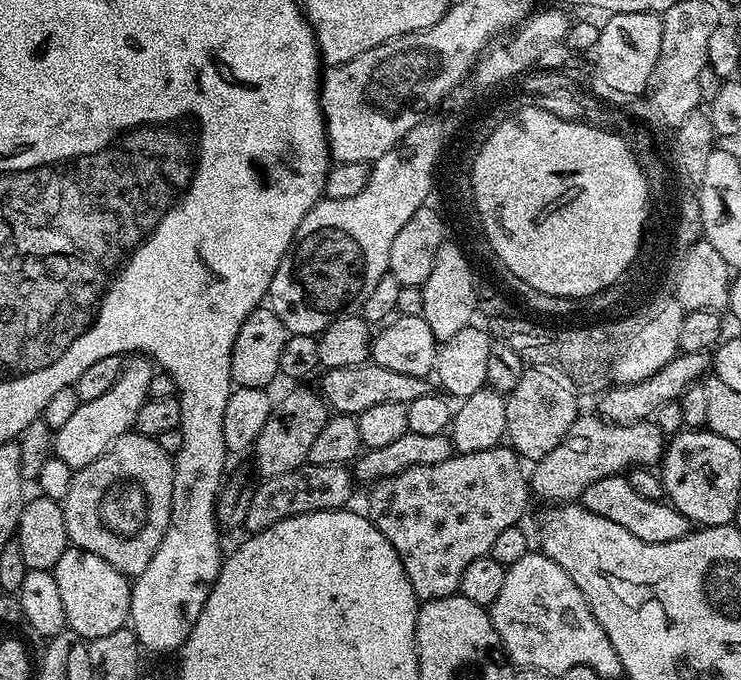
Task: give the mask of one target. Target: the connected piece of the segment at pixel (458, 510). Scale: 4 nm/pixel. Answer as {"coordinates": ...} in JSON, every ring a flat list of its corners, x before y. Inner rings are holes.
{"coordinates":[[497,446,485,452,453,454,450,458,446,458,446,462,434,462,430,466,410,466,406,470,399,472,397,476,385,476,371,485,372,493,368,496,366,515,374,527,382,534,382,538,386,538,386,542,390,542,390,546,394,546,394,550,400,556,402,566,406,570,406,578,410,578,410,586,421,601,437,600,443,596,457,595,460,591,462,574,465,572,466,566,470,566,470,562,474,562,474,558,482,558,489,555,494,542,498,539,498,534,502,534,502,530,517,527,521,523,520,519,523,518,524,511,528,508,530,480,526,475,525,469,524,472,520,469,519,463,521,464,521,461,511,447]]}

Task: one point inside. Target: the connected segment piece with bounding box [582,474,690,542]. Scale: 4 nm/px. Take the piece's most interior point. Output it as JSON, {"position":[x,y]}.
{"position":[652,520]}

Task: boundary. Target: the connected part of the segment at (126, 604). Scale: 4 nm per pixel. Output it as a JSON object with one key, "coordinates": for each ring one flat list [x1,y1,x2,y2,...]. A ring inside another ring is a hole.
{"coordinates":[[69,546,51,571,58,582,68,628,77,632,83,640,91,642,106,638,106,634,114,634,114,630,129,623,132,584,129,577,110,566,106,558,98,558,98,554,90,554,90,550]]}

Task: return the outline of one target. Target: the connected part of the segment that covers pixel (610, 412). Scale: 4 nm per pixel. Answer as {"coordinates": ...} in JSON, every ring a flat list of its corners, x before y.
{"coordinates":[[680,352,670,362,666,362,666,366,662,366,662,370,658,370,658,374,650,374,650,378,642,378,642,382,634,382,633,384,616,384,609,387,604,397,601,395,599,415,607,420,609,424,633,424,639,420,647,420,655,417,658,406,666,406,666,402,679,401,680,395,688,389,690,384,694,384,705,379,706,373,712,367,712,352]]}

